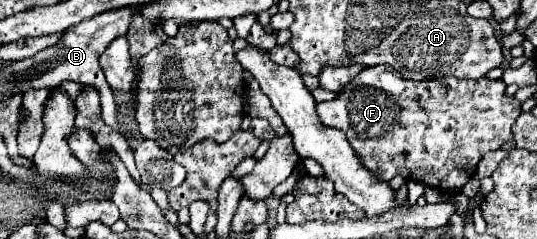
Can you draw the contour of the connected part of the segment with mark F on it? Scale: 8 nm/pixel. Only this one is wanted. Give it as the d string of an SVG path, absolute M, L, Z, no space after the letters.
M380 64L380 66L372 66L372 68L364 68L354 80L350 80L350 84L346 84L346 88L342 88L334 100L330 102L320 102L316 104L316 112L322 120L324 126L332 126L332 128L338 128L338 130L344 130L346 136L348 136L348 142L350 146L354 148L354 152L358 152L358 156L362 158L362 162L366 162L364 166L372 168L372 172L376 172L382 180L392 180L394 176L404 176L408 180L416 180L420 184L426 184L426 186L434 186L434 188L440 188L443 193L458 193L460 188L468 182L468 178L474 176L476 172L476 164L480 162L480 158L490 152L490 150L498 150L502 148L506 142L512 140L512 126L520 114L520 102L512 96L506 96L506 84L502 80L490 80L490 78L482 78L482 80L470 80L470 78L434 78L434 80L424 80L424 82L414 82L414 80L404 80L394 68L386 66L386 64Z

